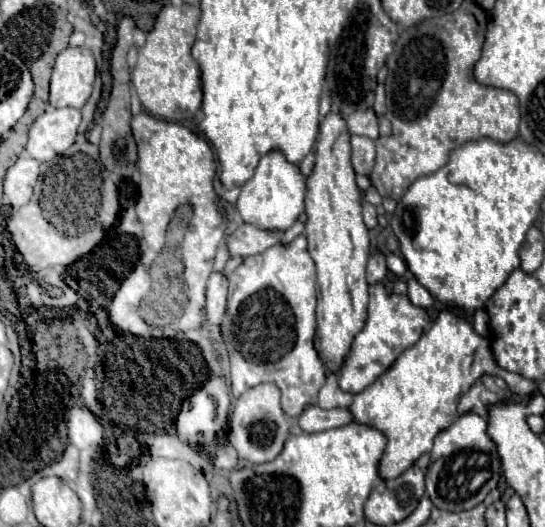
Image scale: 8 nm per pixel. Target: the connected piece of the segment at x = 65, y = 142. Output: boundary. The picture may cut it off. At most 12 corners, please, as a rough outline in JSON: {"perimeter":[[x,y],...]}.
{"perimeter":[[48,108],[30,128],[26,152],[52,160],[74,144],[76,108]]}

